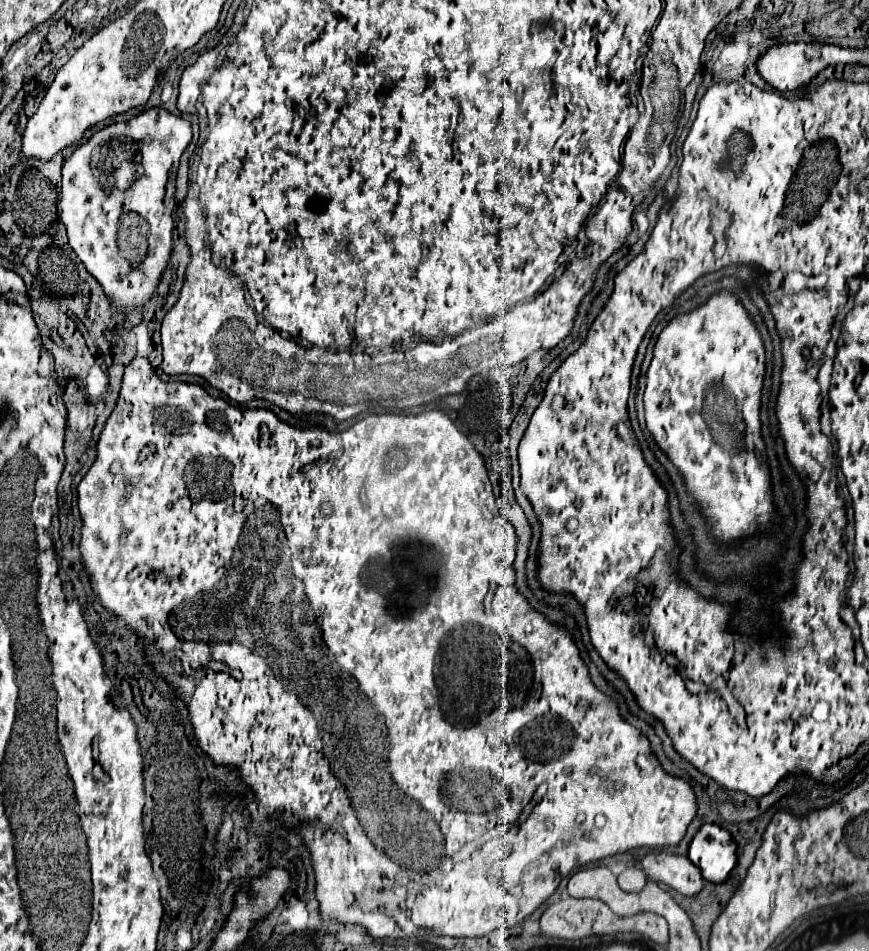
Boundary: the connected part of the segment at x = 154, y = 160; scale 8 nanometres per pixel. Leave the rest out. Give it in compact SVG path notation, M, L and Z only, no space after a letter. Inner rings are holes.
M149 108L127 122L115 122L95 132L63 162L59 217L67 226L69 244L79 260L85 264L87 272L93 278L97 278L97 282L103 286L111 304L129 312L127 326L139 324L141 316L133 310L137 306L143 306L151 298L161 278L161 272L167 266L169 252L173 248L171 212L175 208L175 172L179 168L179 158L189 146L189 142L191 142L191 124L187 120L173 116L163 108ZM129 262L141 262L141 265L133 268Z

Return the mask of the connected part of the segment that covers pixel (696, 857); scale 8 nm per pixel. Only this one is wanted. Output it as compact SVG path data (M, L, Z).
M705 824L689 846L689 860L711 884L723 884L737 866L737 844L717 824Z

